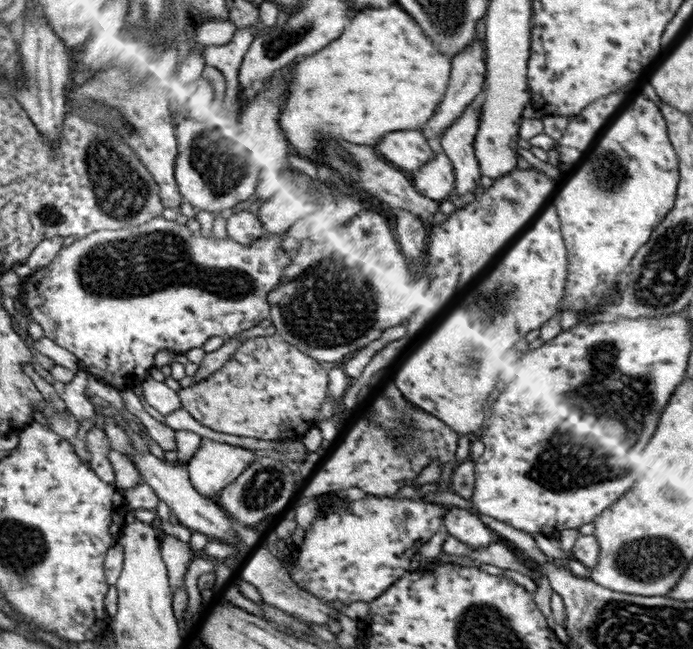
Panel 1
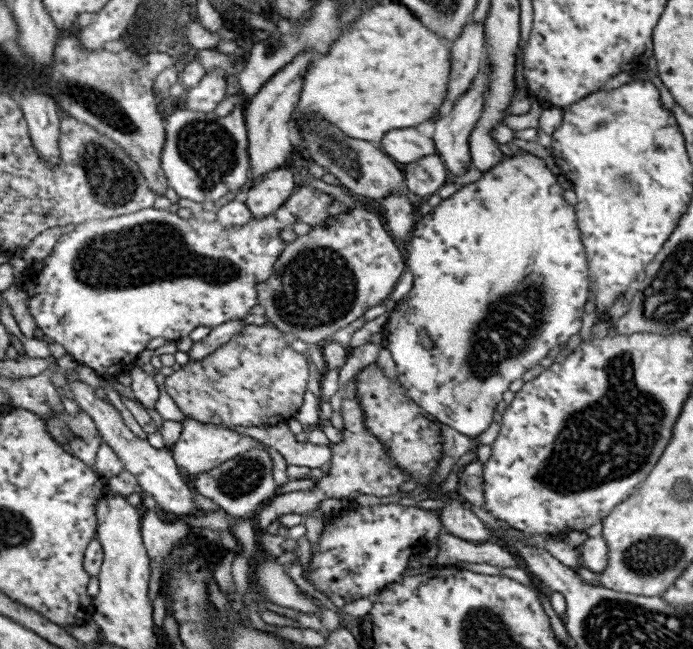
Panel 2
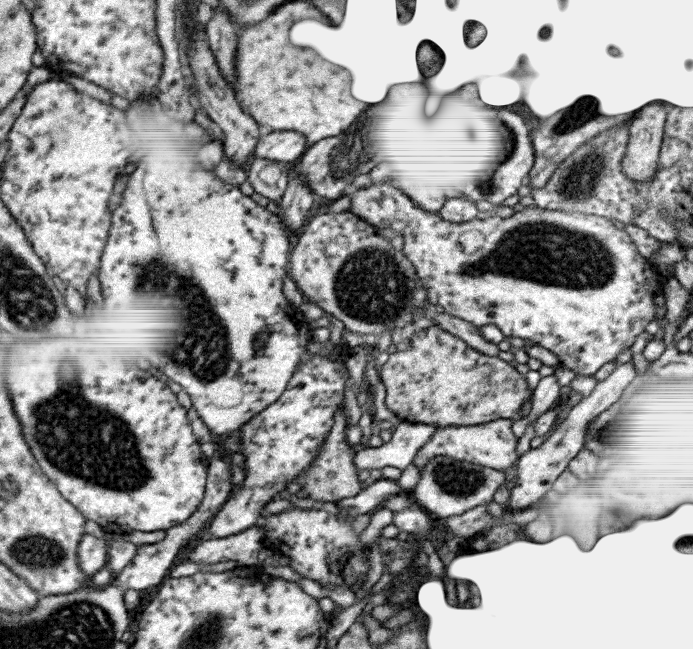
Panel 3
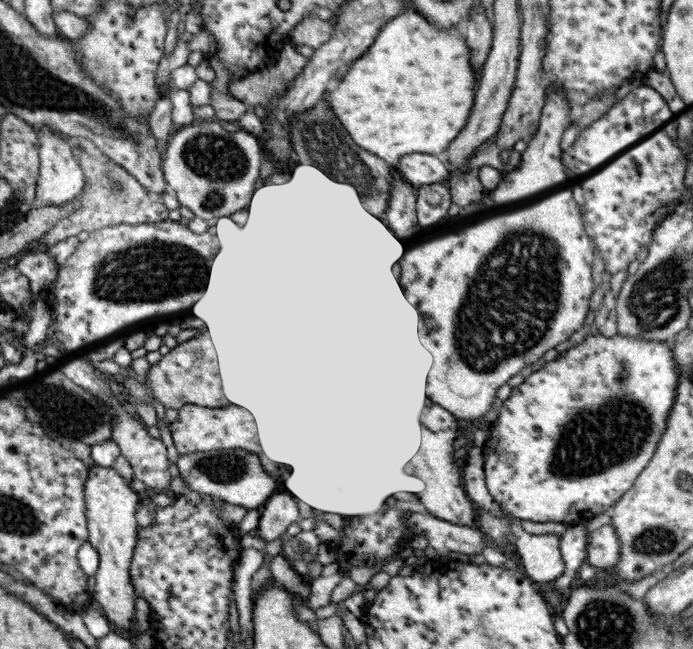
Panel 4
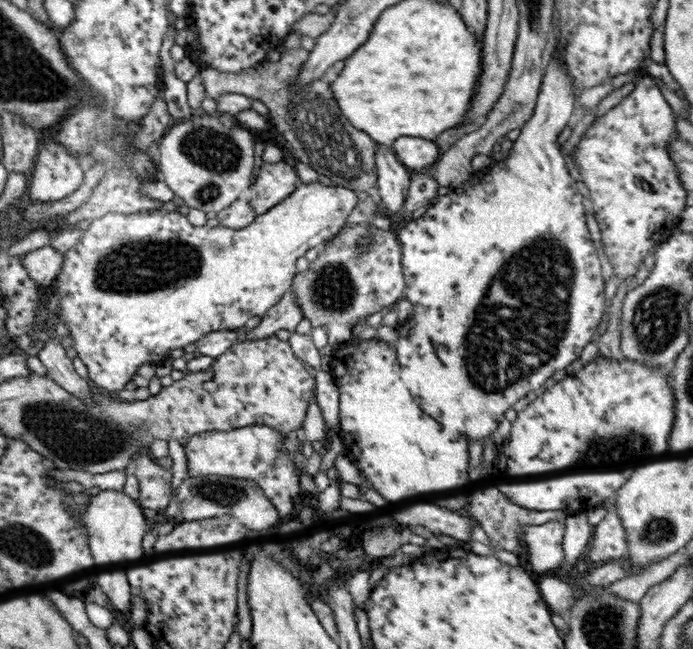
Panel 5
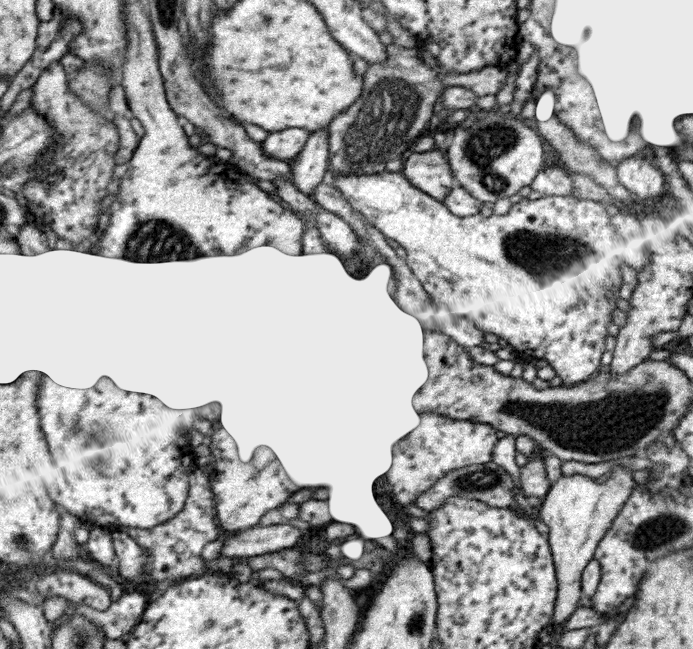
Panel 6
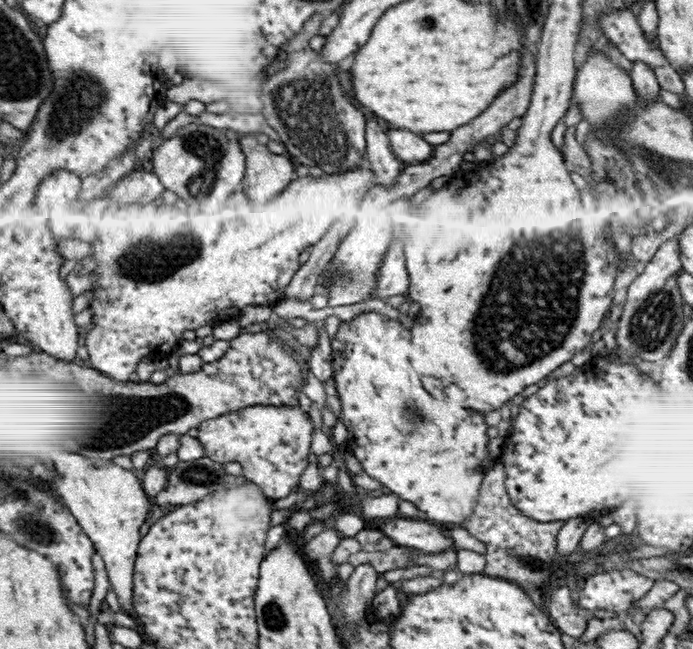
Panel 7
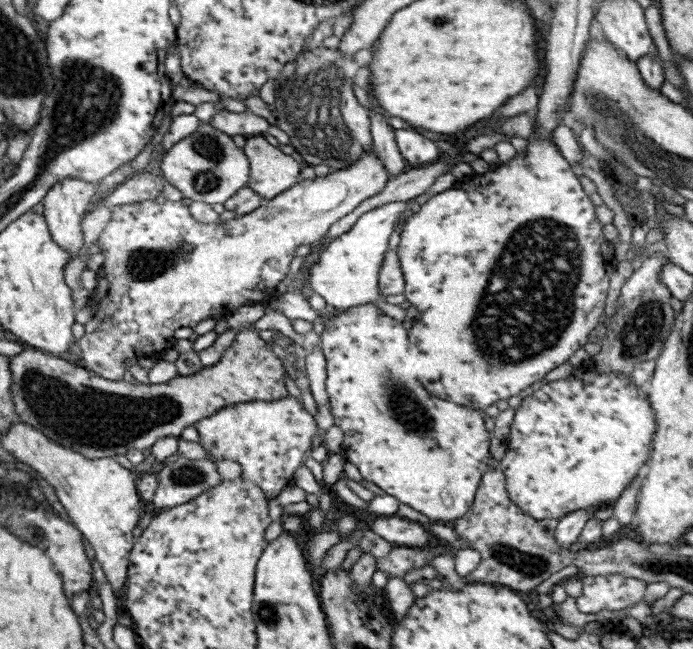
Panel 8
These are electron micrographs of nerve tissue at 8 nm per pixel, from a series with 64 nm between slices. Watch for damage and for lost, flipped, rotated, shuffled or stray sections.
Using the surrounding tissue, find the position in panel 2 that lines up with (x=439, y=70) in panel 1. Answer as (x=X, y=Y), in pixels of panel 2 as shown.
(x=434, y=67)

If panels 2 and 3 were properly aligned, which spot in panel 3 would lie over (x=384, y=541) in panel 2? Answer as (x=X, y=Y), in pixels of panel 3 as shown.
(x=308, y=541)

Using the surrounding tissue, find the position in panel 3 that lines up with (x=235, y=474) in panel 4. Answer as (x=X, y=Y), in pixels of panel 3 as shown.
(x=453, y=485)

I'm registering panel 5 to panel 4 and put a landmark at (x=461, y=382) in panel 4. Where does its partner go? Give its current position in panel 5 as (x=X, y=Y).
(x=468, y=405)

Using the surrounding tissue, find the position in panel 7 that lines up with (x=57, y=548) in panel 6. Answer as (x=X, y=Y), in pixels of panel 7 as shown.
(x=633, y=545)

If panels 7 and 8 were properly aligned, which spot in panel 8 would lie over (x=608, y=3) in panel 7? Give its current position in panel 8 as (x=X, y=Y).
(x=614, y=3)

